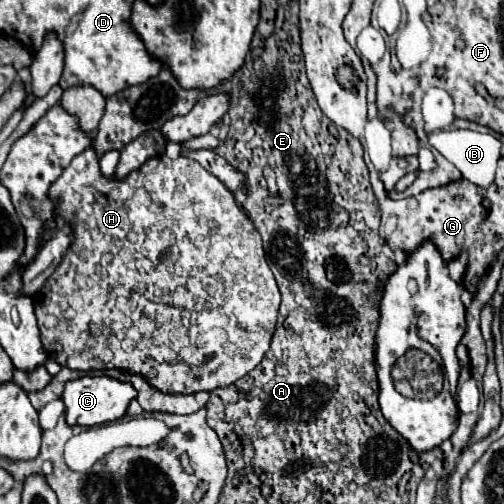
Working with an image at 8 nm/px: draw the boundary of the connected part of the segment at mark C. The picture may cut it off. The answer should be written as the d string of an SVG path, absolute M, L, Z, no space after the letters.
M84 376L78 380L72 380L66 384L62 400L66 406L66 422L70 426L98 426L98 424L108 424L114 420L120 420L126 414L126 408L130 402L136 398L136 390L126 384L118 382L108 376Z

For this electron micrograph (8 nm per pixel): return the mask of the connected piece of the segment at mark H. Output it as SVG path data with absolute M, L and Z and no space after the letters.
M88 146L82 154L74 156L68 168L64 168L60 178L50 186L48 196L52 202L56 202L56 206L54 206L54 216L44 222L44 238L40 240L40 248L44 246L48 234L58 232L60 218L66 226L72 228L72 238L74 238L60 266L44 282L44 286L34 298L40 338L42 338L44 350L54 362L70 370L80 370L80 372L118 368L130 374L140 374L154 390L160 390L164 394L184 394L184 396L196 394L196 392L212 392L216 388L226 388L260 364L262 356L270 348L270 340L276 330L276 318L278 318L278 306L280 306L282 294L264 258L262 238L254 226L254 220L238 206L234 194L216 176L204 170L196 160L186 158L186 156L168 158L166 154L154 156L146 160L138 170L132 170L126 178L118 178L118 176L108 178L100 172L94 146Z

